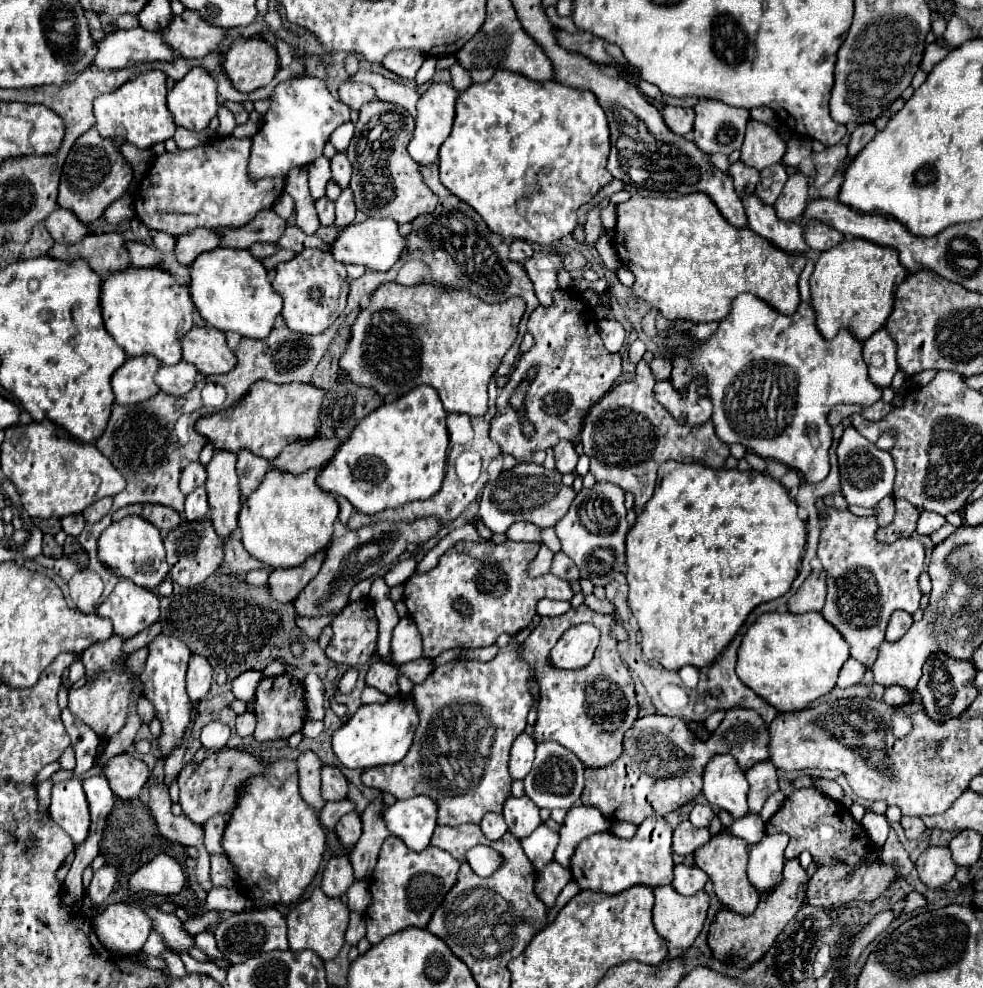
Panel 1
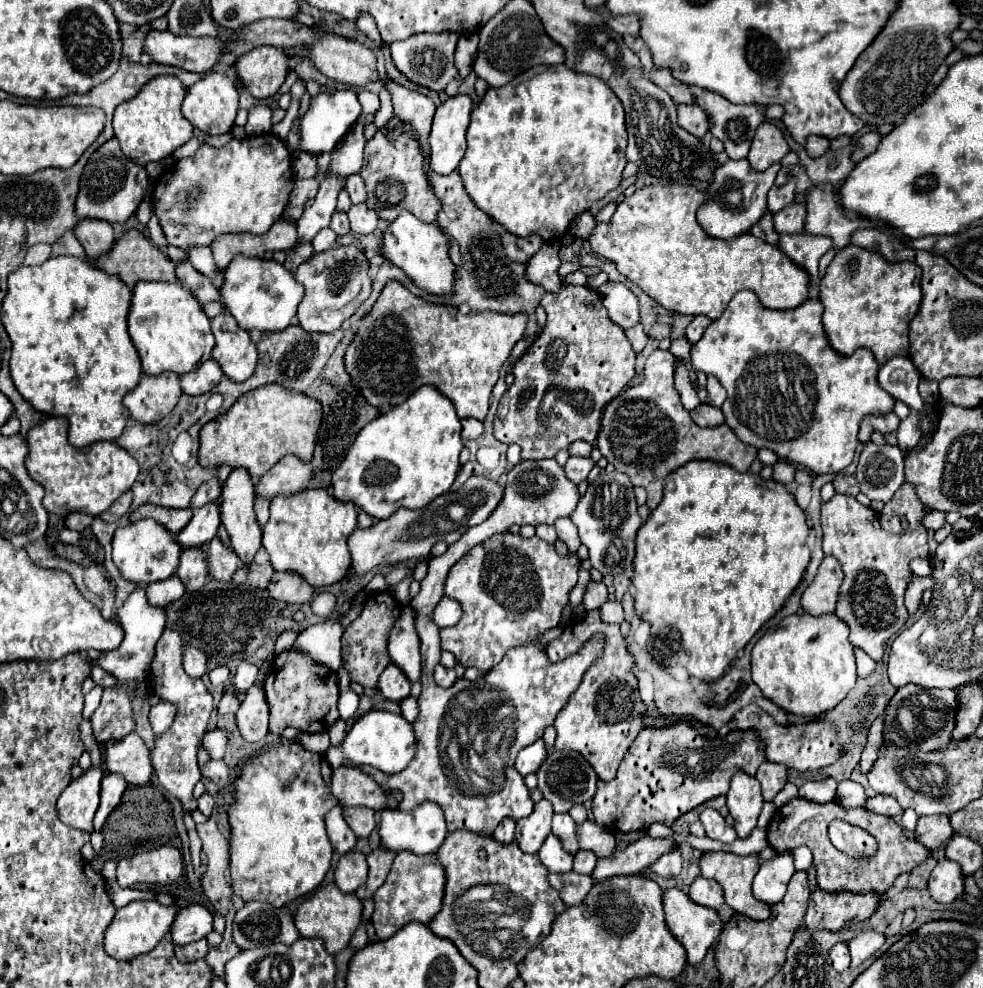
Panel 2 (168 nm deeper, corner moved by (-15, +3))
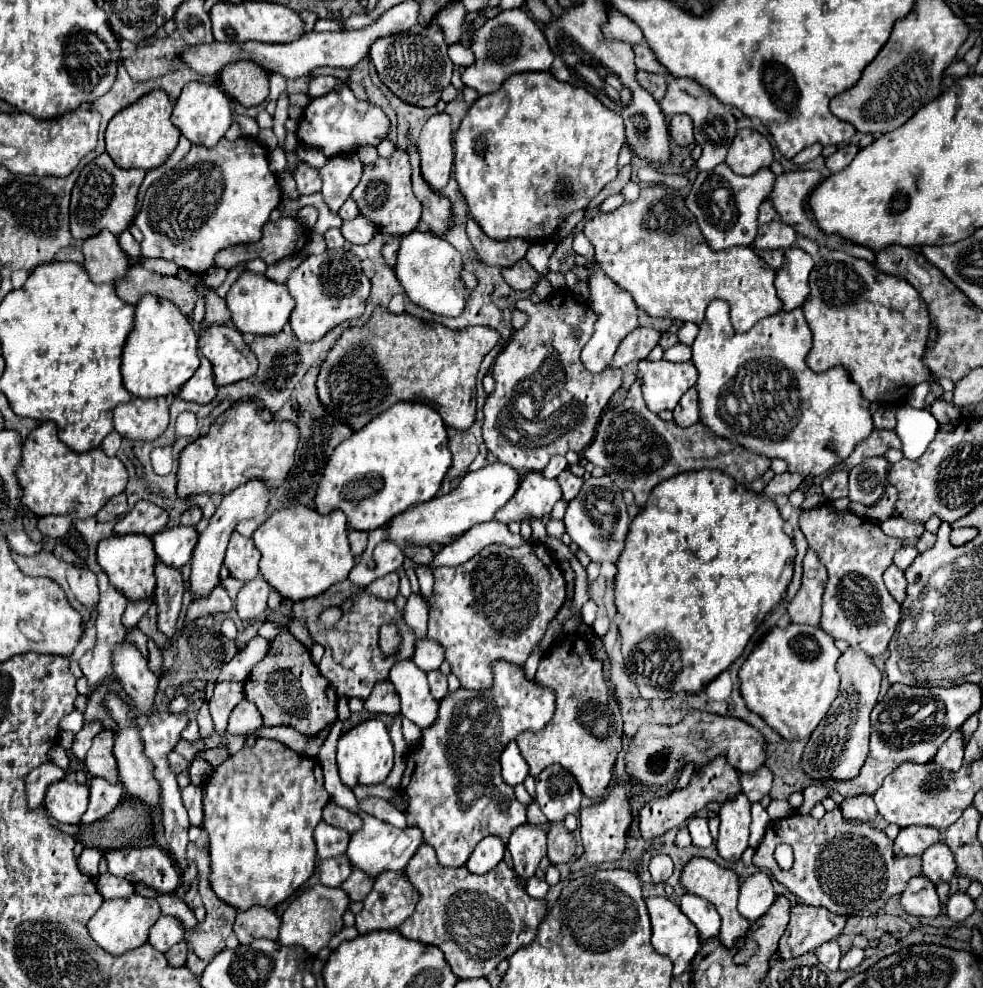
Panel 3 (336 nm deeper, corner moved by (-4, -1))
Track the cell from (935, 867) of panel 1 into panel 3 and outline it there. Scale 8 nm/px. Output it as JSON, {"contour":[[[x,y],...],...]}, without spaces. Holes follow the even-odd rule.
{"contour":[[[915,876],[909,880],[907,888],[901,892],[901,908],[909,916],[931,918],[941,914],[941,902],[935,892],[935,884],[929,884],[925,876]]]}

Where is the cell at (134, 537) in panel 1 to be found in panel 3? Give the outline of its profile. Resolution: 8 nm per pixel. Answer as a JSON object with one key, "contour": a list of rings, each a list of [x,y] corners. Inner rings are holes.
{"contour":[[[125,534],[125,536],[111,536],[99,542],[97,546],[97,562],[109,576],[109,582],[121,590],[121,594],[131,602],[141,602],[153,596],[155,592],[155,552],[153,542],[145,534]]]}

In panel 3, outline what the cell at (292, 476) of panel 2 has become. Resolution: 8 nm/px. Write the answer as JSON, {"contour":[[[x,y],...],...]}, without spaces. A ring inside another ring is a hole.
{"contour":[[[249,480],[247,484],[239,486],[237,490],[233,490],[231,494],[223,496],[217,512],[209,518],[209,526],[199,534],[197,546],[193,548],[193,556],[191,556],[191,576],[189,576],[189,590],[193,600],[199,600],[203,596],[209,596],[213,592],[213,588],[219,584],[219,570],[223,566],[223,558],[225,558],[225,548],[229,542],[229,536],[233,534],[235,526],[241,520],[247,518],[257,518],[263,520],[265,518],[265,510],[267,510],[267,502],[271,498],[271,490],[265,488],[265,484]]]}

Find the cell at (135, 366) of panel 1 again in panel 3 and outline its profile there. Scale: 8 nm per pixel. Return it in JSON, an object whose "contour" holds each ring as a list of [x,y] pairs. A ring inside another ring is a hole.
{"contour":[[[137,400],[119,404],[113,414],[115,432],[129,440],[155,440],[169,424],[169,406],[165,400]]]}

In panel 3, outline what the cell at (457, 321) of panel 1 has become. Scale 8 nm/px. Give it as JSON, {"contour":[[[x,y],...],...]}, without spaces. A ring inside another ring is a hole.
{"contour":[[[375,308],[365,326],[347,328],[337,344],[329,350],[317,376],[317,396],[323,408],[341,424],[361,430],[375,416],[397,402],[421,402],[437,410],[445,422],[455,430],[467,430],[475,422],[475,376],[485,354],[497,344],[497,332],[491,328],[465,328],[461,332],[445,330],[441,324],[427,324],[409,314],[393,314]]]}

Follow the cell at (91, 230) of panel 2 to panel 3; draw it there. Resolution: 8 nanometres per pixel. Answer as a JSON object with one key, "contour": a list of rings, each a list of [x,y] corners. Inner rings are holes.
{"contour":[[[101,232],[85,240],[81,248],[85,254],[85,270],[95,284],[113,284],[127,276],[131,262],[111,232]]]}

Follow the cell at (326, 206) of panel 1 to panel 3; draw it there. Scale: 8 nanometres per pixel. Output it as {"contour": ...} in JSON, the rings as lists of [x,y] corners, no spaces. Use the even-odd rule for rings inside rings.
{"contour":[[[327,230],[325,232],[325,244],[327,244],[327,248],[343,248],[345,238],[339,230]]]}

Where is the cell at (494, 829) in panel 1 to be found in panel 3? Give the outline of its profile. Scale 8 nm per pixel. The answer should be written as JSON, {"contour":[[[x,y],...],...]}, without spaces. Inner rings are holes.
{"contour":[[[489,836],[475,846],[465,866],[473,874],[487,874],[503,860],[503,852],[505,852],[503,842],[497,840],[497,836]]]}

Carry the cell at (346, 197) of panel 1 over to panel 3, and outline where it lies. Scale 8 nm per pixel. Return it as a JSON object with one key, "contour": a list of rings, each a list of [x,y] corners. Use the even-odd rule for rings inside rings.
{"contour":[[[357,216],[355,220],[351,222],[343,222],[341,226],[341,234],[345,236],[347,242],[351,244],[359,244],[359,246],[365,246],[373,240],[373,236],[377,234],[377,228],[371,220],[367,220],[365,216]]]}

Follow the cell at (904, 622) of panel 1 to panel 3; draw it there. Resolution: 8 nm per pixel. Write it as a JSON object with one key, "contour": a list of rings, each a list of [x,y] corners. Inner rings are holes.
{"contour":[[[891,564],[891,566],[885,570],[883,578],[885,578],[885,586],[887,586],[889,594],[901,604],[903,598],[905,598],[905,586],[907,586],[903,572],[901,572],[895,564]]]}

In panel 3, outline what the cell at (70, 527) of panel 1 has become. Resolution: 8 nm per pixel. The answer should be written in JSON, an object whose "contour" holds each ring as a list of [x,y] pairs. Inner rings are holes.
{"contour":[[[43,516],[37,520],[37,528],[47,538],[61,538],[71,526],[69,516]]]}

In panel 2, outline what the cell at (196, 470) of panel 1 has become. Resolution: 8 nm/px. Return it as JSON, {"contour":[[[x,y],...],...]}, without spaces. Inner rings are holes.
{"contour":[[[210,478],[196,490],[192,498],[192,508],[202,508],[208,500],[216,500],[218,496],[220,496],[220,482],[218,478]]]}

